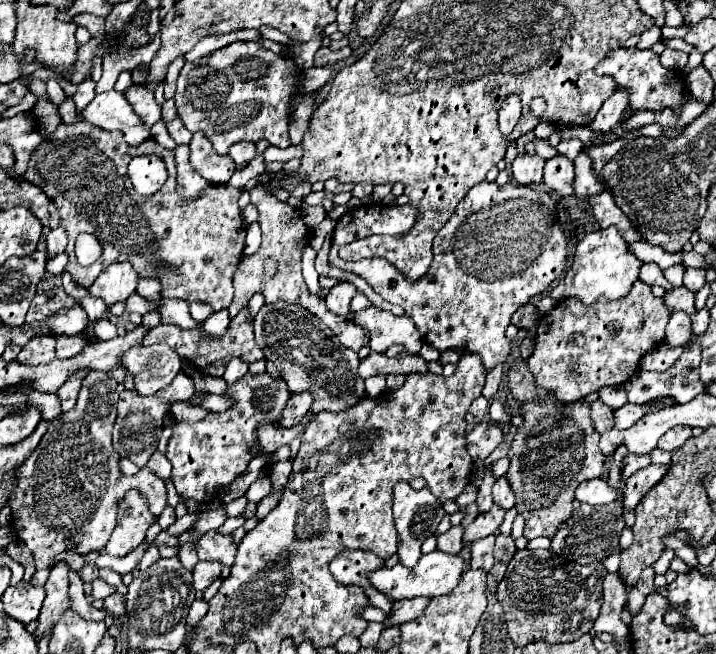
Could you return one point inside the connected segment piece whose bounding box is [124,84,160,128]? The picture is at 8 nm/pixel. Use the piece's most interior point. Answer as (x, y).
(142, 101)

